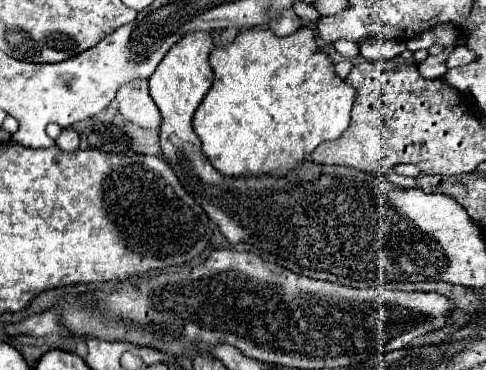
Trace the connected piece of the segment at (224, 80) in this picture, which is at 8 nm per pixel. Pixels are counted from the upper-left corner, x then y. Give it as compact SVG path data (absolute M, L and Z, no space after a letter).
M301 26L295 34L277 38L267 28L239 32L225 48L209 54L215 82L195 112L193 128L203 142L205 156L227 176L287 174L299 160L305 160L321 142L337 140L351 122L355 90L335 74L333 60L319 50L315 30Z

